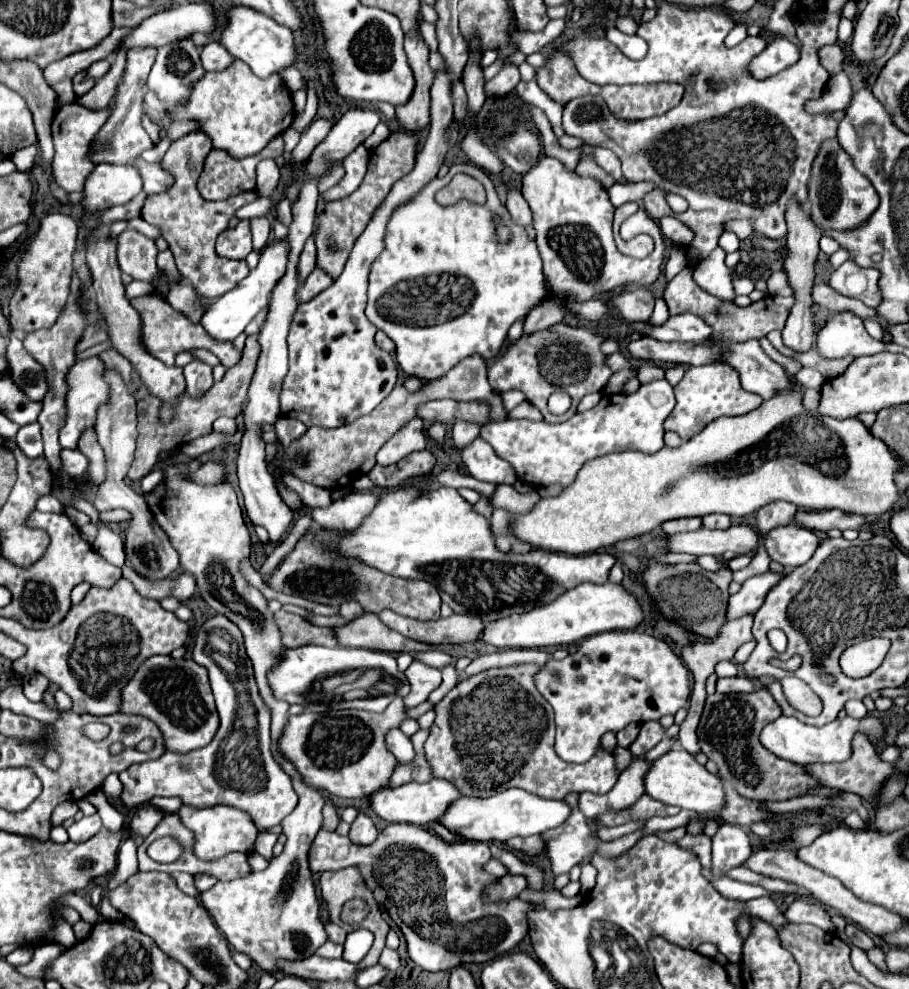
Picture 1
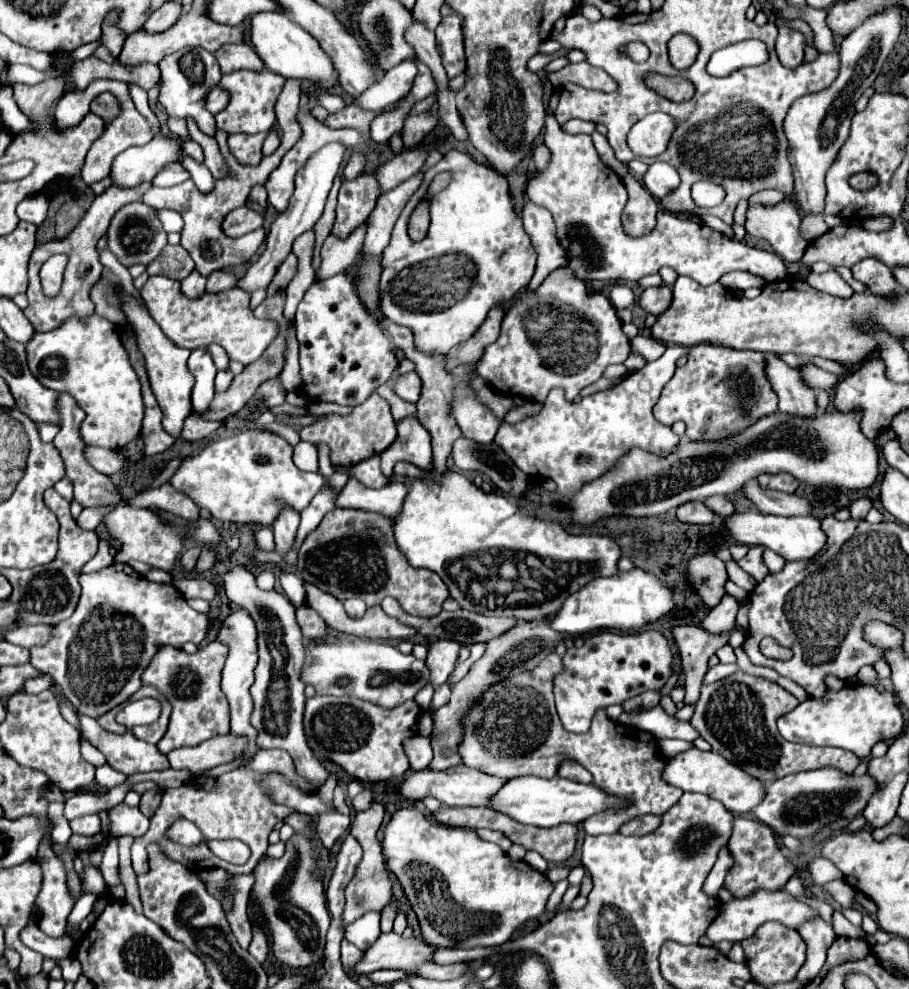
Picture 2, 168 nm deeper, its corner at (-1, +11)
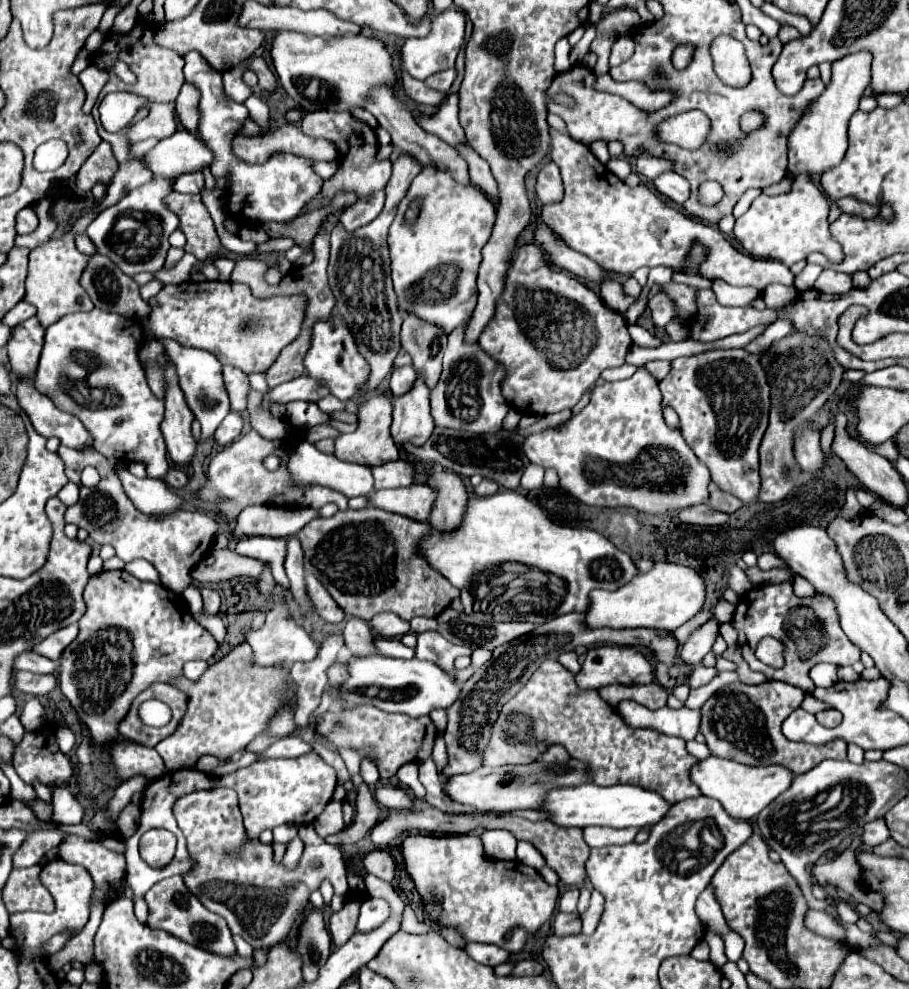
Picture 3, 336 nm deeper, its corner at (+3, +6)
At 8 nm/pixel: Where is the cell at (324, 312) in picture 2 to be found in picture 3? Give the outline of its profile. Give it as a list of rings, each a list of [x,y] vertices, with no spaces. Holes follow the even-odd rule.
[[[334,314],[328,322],[314,324],[312,346],[304,358],[304,366],[306,366],[308,376],[320,378],[332,390],[332,394],[340,400],[352,398],[356,394],[356,390],[362,388],[362,382],[366,382],[366,378],[368,378],[368,364],[358,354],[358,350],[354,346],[354,338],[352,338],[346,322],[342,322],[342,316],[338,316],[338,314]]]

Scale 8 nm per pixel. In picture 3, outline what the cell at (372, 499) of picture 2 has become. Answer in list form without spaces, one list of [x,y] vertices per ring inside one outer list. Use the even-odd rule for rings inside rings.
[[[414,484],[408,488],[394,488],[394,490],[378,490],[368,494],[370,506],[378,506],[382,510],[398,512],[402,516],[414,520],[428,520],[438,492],[428,484]]]

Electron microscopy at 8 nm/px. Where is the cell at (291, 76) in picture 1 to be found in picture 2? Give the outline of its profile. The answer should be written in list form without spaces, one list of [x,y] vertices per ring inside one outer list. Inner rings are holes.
[[[320,93],[318,103],[329,113],[336,113],[346,106],[345,101],[340,96],[331,93]]]

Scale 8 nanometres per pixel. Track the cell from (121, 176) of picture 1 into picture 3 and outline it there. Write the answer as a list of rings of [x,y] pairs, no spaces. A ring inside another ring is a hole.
[[[184,128],[162,140],[148,154],[144,154],[144,162],[146,166],[150,166],[154,176],[162,174],[166,178],[204,170],[212,164],[212,160],[214,152],[206,146],[206,142],[198,134]]]

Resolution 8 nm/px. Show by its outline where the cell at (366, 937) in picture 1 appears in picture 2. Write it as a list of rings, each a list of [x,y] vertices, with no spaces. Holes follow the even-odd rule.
[[[366,913],[358,921],[350,923],[346,927],[346,939],[356,945],[358,949],[366,951],[380,935],[380,915],[378,913]]]

